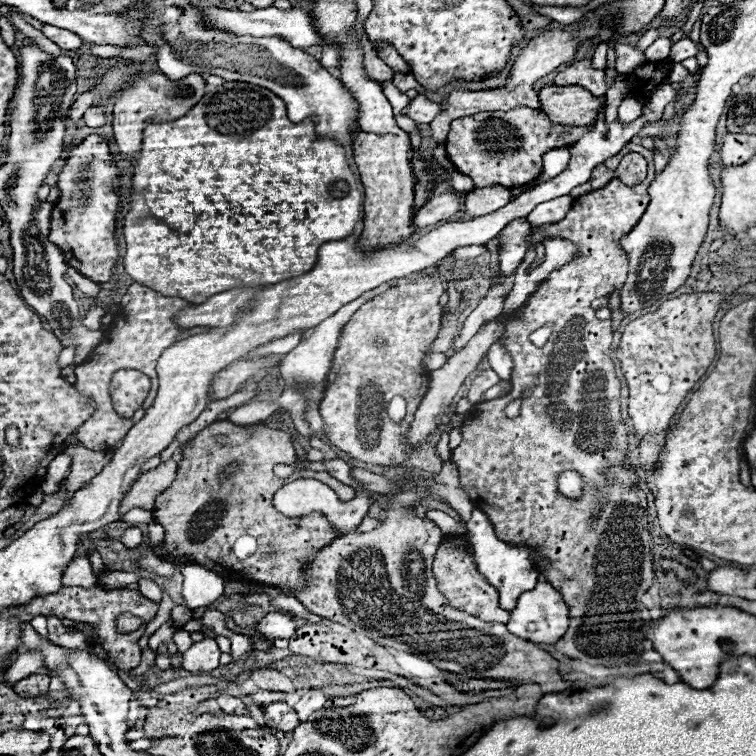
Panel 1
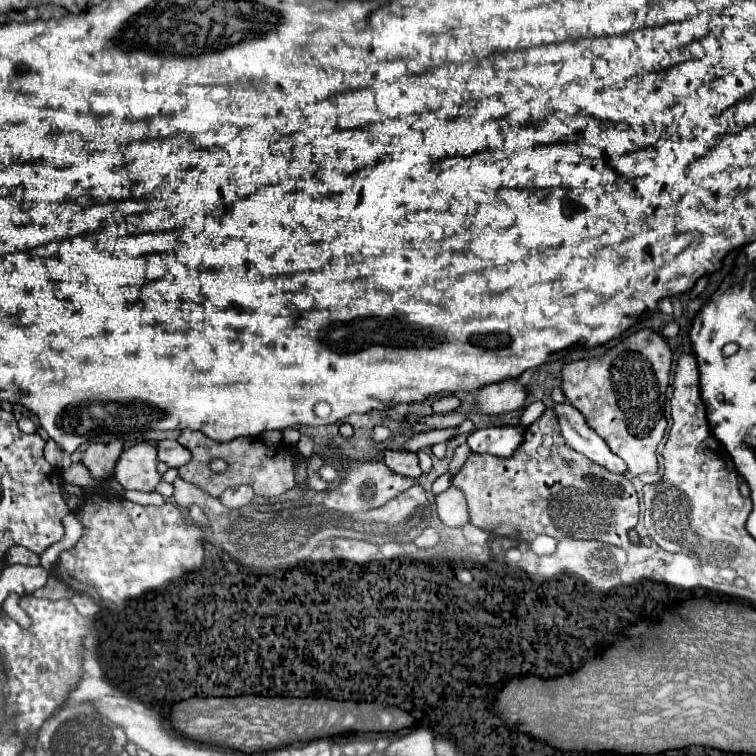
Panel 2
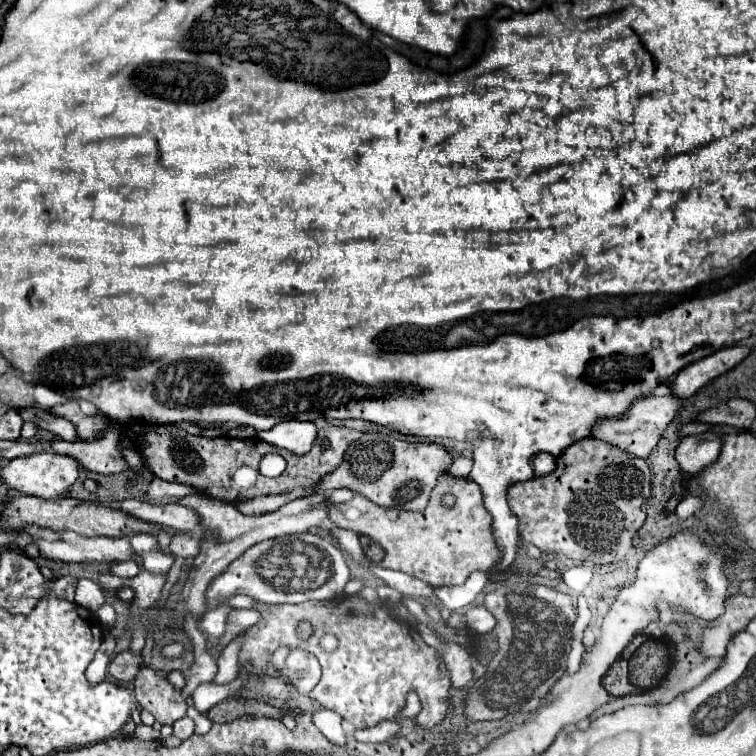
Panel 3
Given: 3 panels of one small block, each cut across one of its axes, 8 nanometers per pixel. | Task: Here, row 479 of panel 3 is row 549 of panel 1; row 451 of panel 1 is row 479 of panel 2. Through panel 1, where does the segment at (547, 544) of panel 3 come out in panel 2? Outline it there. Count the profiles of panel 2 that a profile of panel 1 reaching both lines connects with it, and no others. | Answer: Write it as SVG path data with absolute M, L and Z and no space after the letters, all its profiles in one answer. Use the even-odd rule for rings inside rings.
M544 410L544 414L532 424L526 428L524 432L524 440L522 444L516 448L516 452L510 456L510 458L498 458L498 456L484 456L484 454L470 454L466 464L462 466L462 470L458 474L454 474L452 478L452 484L458 486L464 496L466 496L466 502L468 502L468 510L470 510L470 522L494 536L508 536L508 538L514 538L514 540L534 540L536 536L552 536L556 540L562 540L562 538L596 538L596 540L602 540L602 542L608 542L608 544L616 544L616 546L624 546L628 542L628 530L636 528L636 522L638 522L638 516L640 516L640 502L638 502L638 494L632 486L630 480L626 480L624 474L614 474L614 472L608 472L604 466L588 460L586 456L570 450L566 444L564 444L564 438L560 434L560 426L558 426L558 420L556 420L556 414L552 410Z

